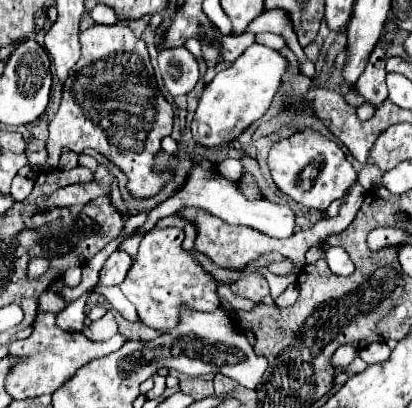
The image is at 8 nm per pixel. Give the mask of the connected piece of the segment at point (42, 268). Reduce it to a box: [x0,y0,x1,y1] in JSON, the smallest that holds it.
[28,258,48,278]

